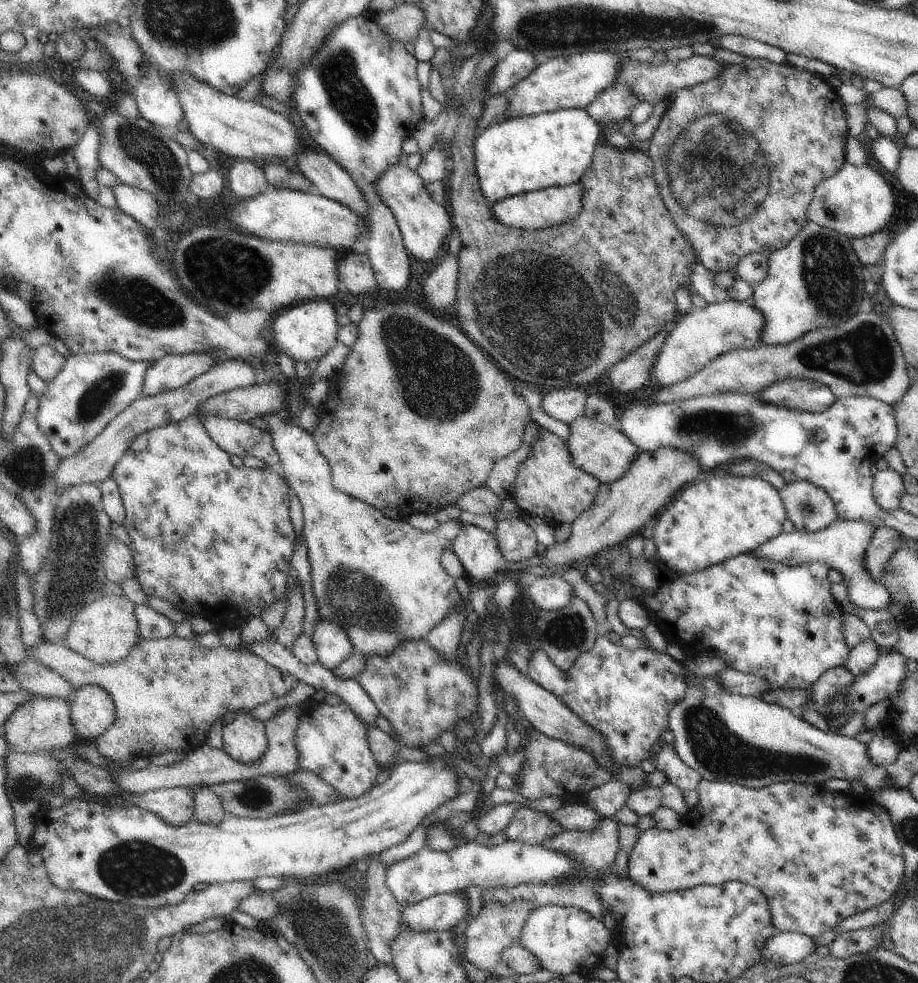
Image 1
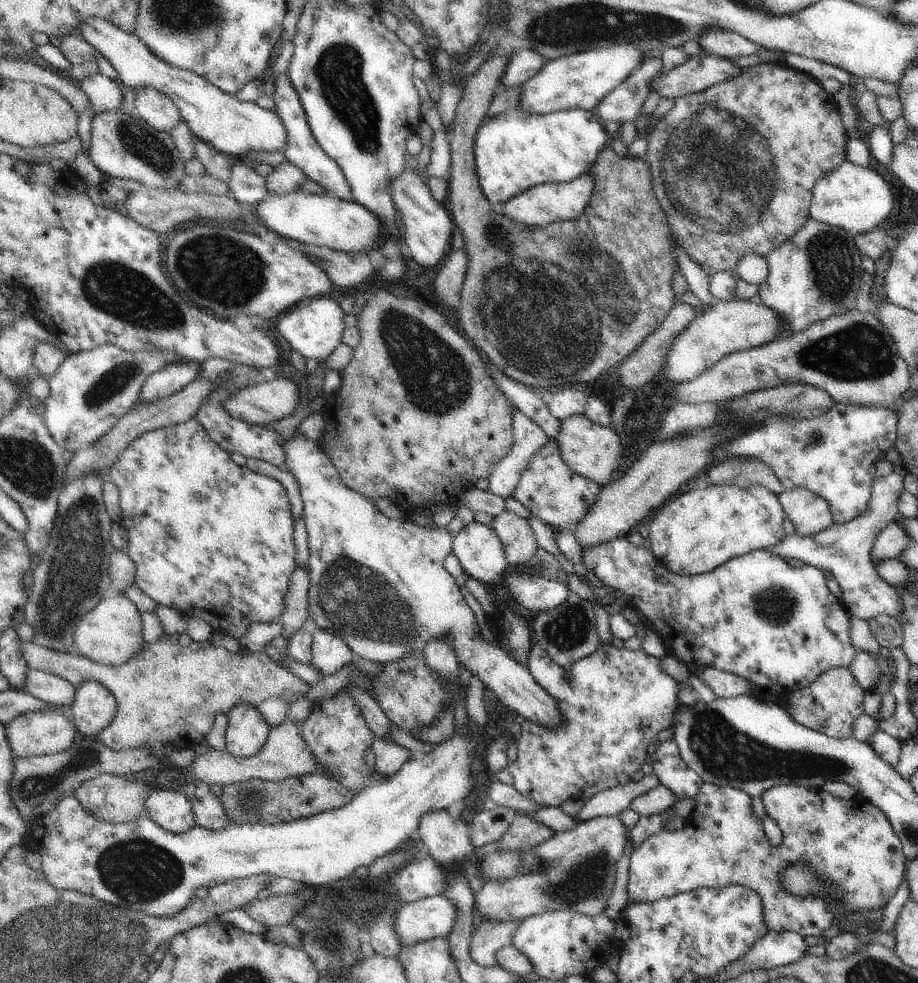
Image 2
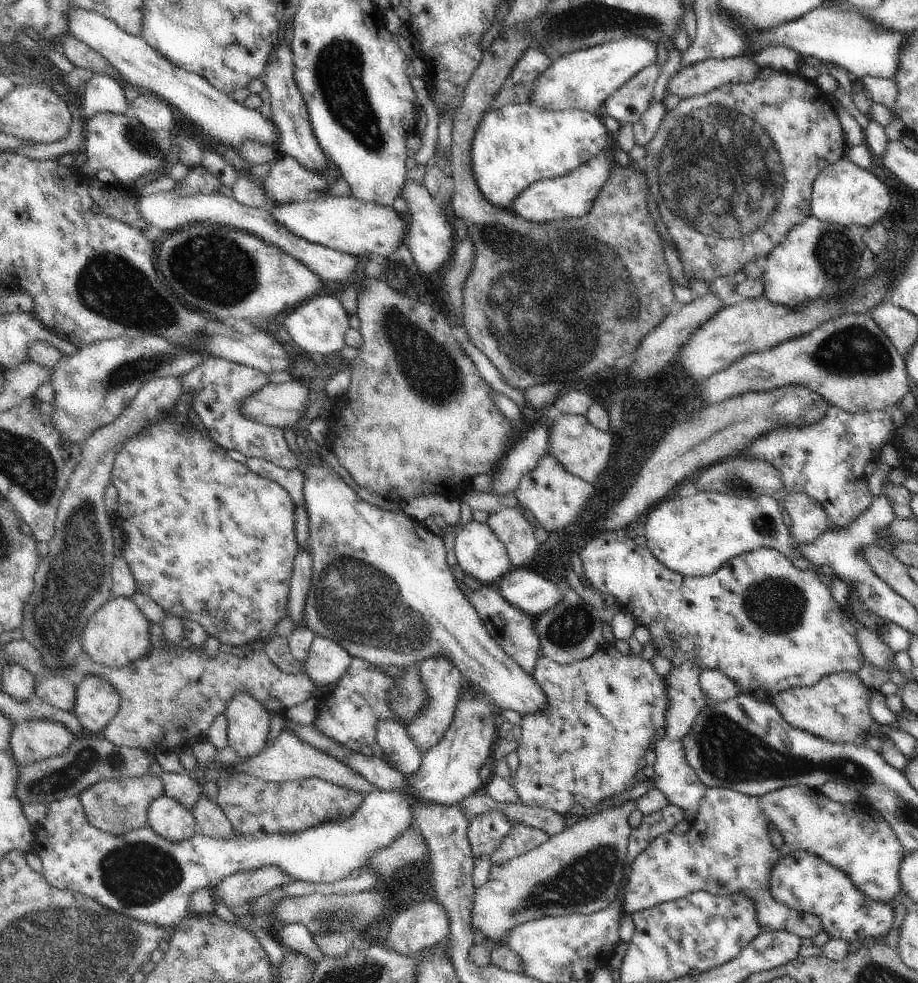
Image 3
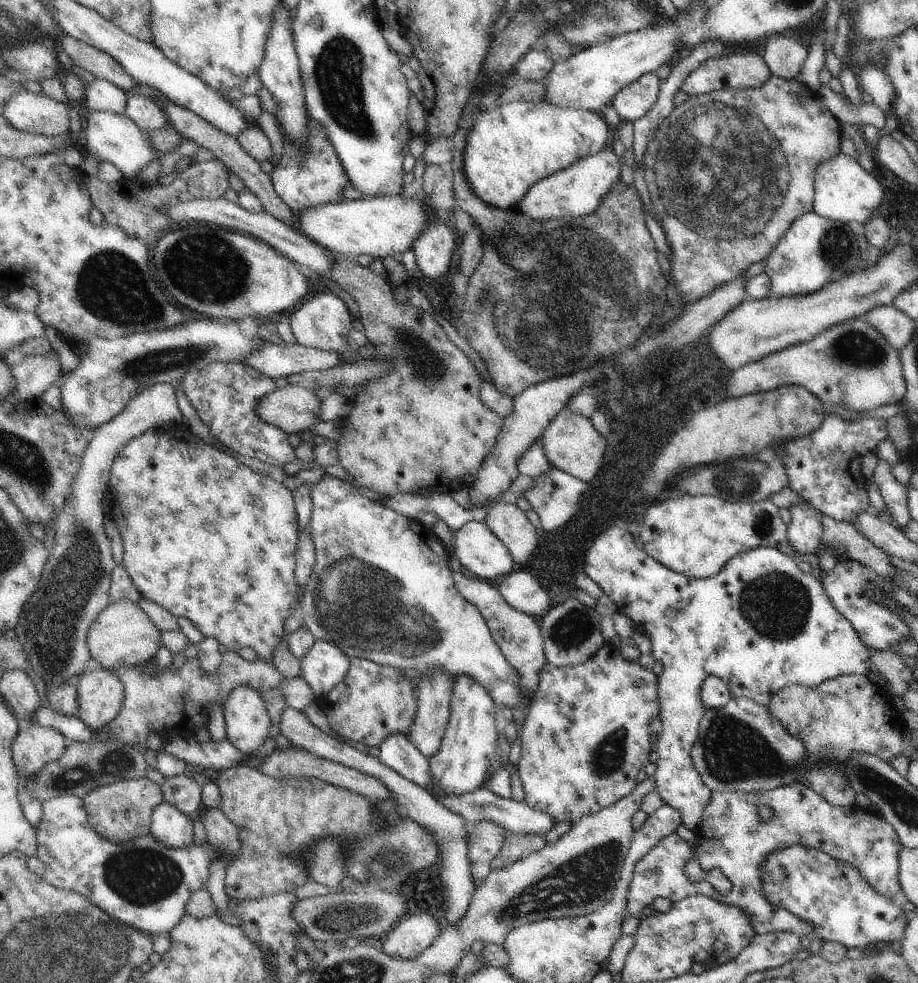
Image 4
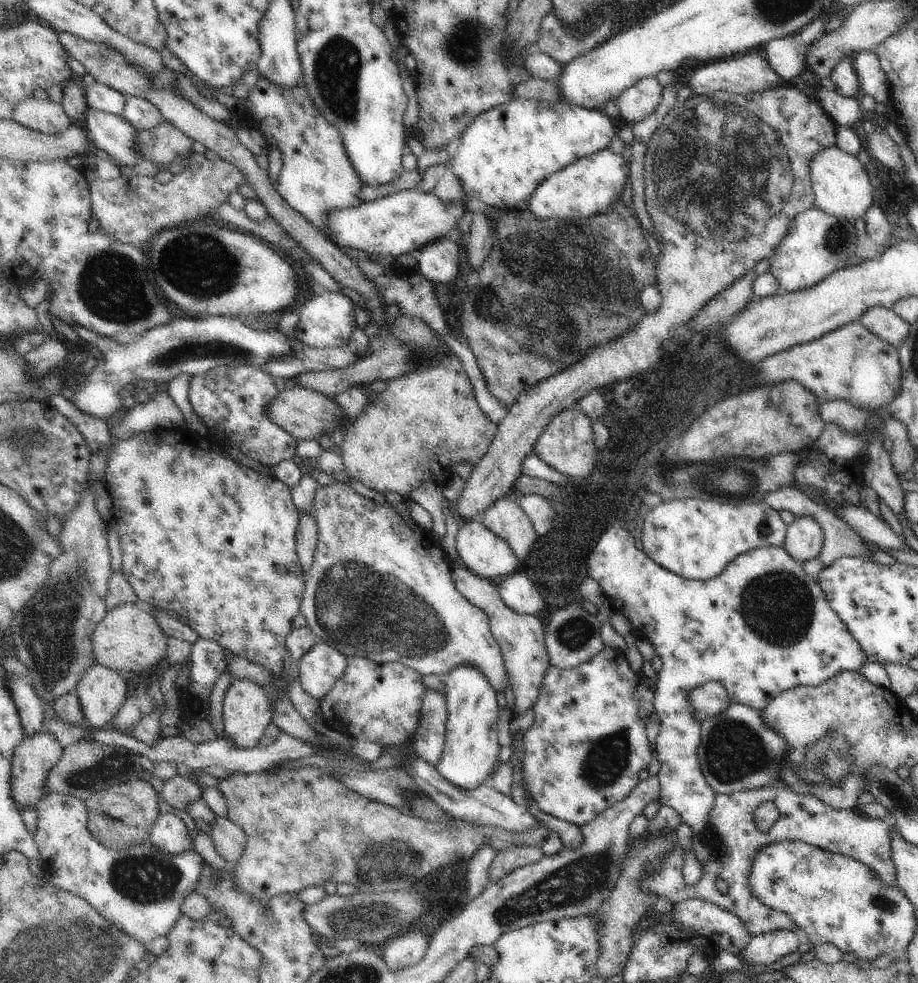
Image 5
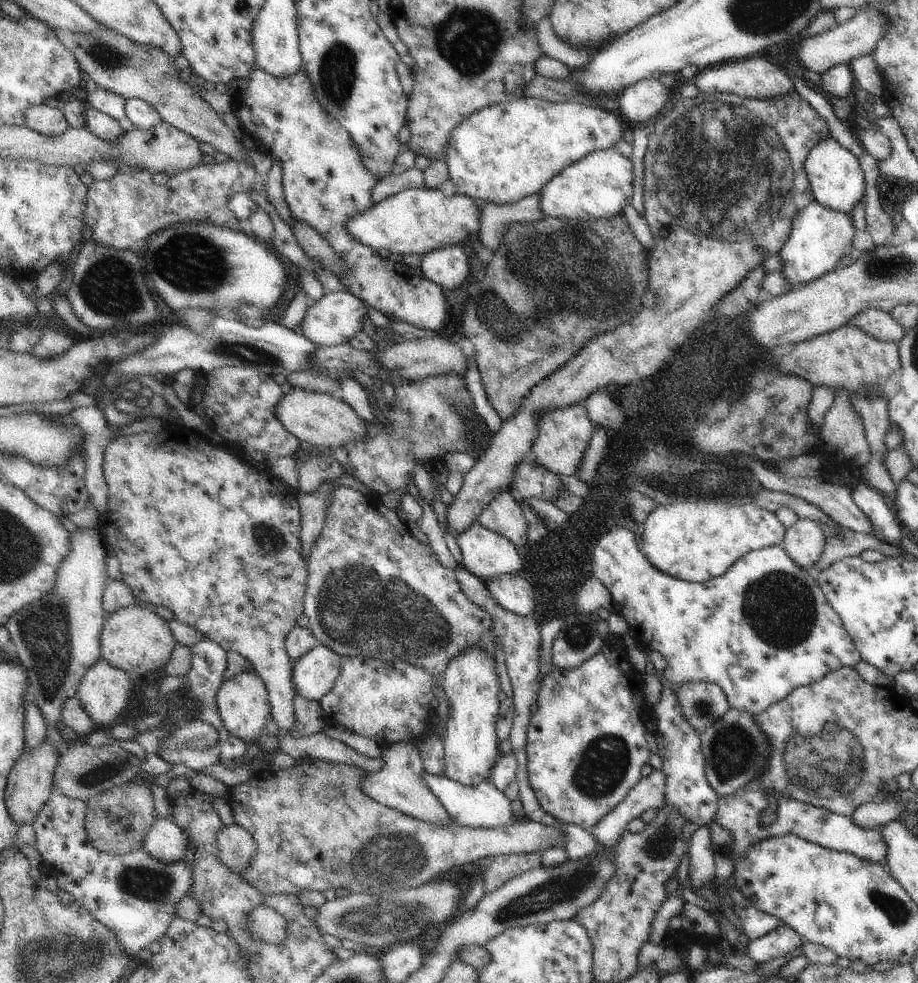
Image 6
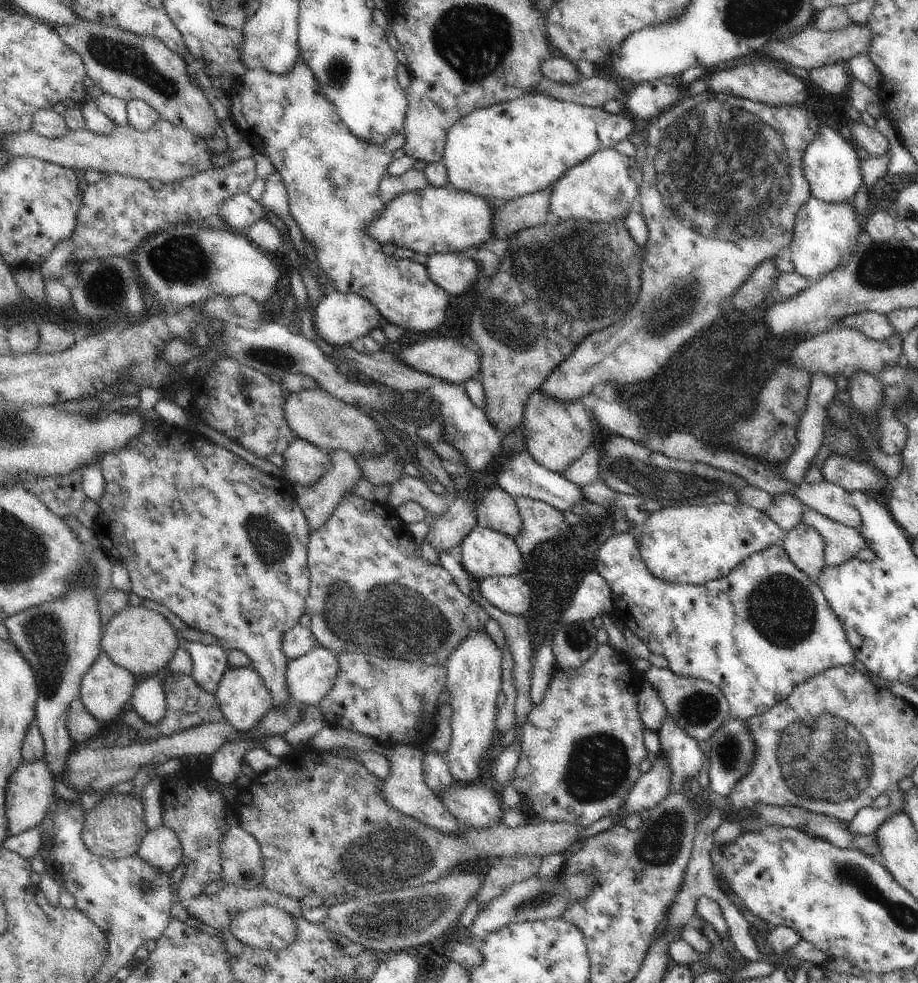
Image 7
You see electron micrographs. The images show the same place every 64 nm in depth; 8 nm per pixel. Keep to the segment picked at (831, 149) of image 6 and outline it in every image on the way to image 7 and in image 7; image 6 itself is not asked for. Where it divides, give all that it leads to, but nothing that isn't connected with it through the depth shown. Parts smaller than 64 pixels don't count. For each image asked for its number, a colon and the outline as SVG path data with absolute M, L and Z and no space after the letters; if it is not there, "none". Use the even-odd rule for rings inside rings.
7: M821 124L817 128L817 134L813 138L813 142L805 148L803 158L801 158L801 168L803 168L803 176L809 182L809 190L811 196L829 202L829 204L837 204L837 202L845 202L851 200L853 194L859 190L859 186L863 184L861 180L861 172L859 172L859 162L855 156L855 146L853 142L847 138L845 132L837 132L833 124Z

